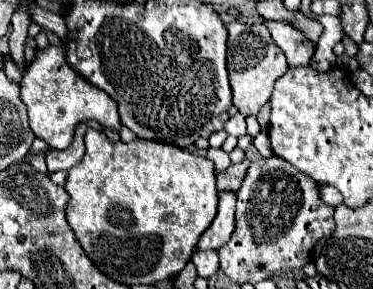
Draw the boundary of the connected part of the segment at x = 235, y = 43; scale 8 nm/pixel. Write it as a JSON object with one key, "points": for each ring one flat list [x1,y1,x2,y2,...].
{"points":[[231,22,229,30,229,52,227,52,227,72,233,88,233,106,243,116,257,116,259,110,269,102,273,84,289,68,287,58,279,46,273,44,273,38,265,24,241,24]]}

